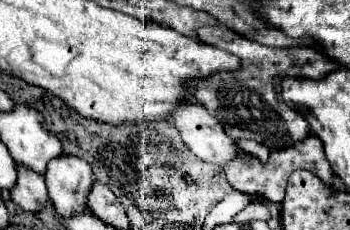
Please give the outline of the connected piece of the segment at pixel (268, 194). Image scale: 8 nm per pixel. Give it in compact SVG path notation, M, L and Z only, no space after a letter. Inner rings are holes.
M309 135L305 137L301 143L295 143L293 147L285 147L285 149L277 149L277 151L271 151L269 153L269 159L267 163L263 165L257 157L245 153L245 159L233 159L233 163L229 163L229 167L223 167L225 169L225 177L229 181L229 185L241 193L247 193L247 195L259 195L259 197L265 197L269 201L283 201L285 197L285 187L287 187L287 179L289 175L295 171L295 169L307 169L307 171L313 171L319 179L323 179L325 183L331 183L333 181L333 171L329 167L329 161L325 159L325 153L323 153L323 143L321 139L317 139L315 135Z

